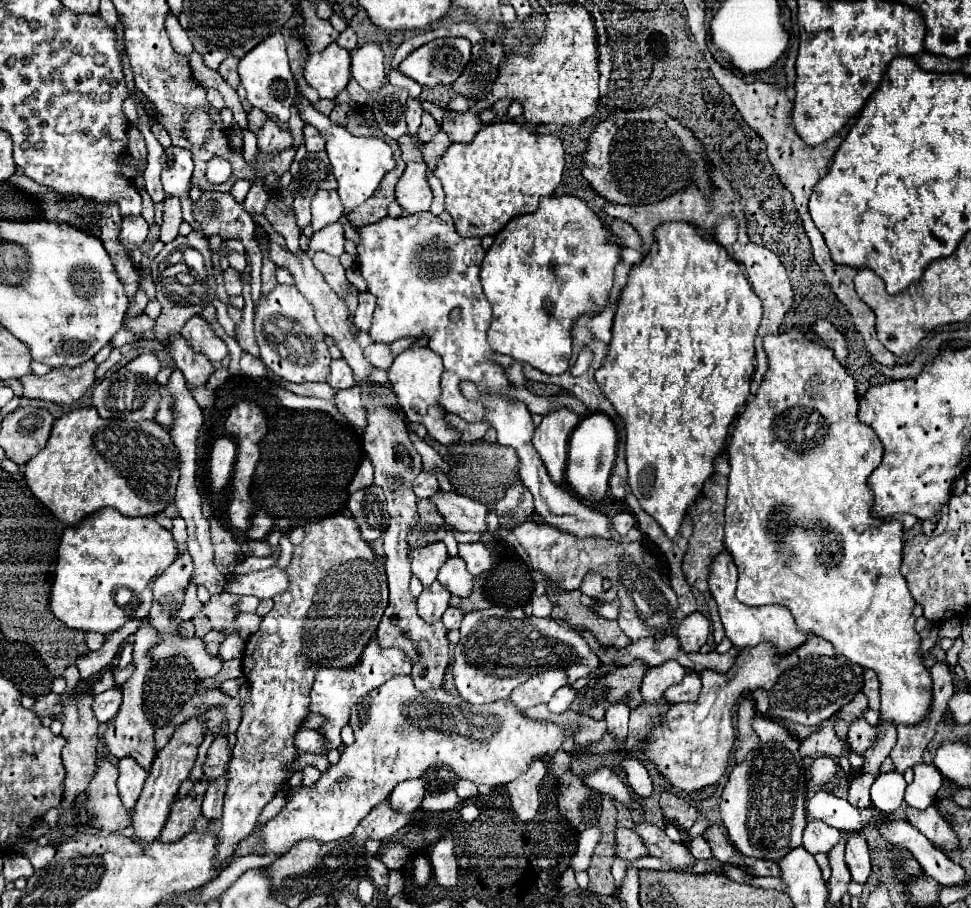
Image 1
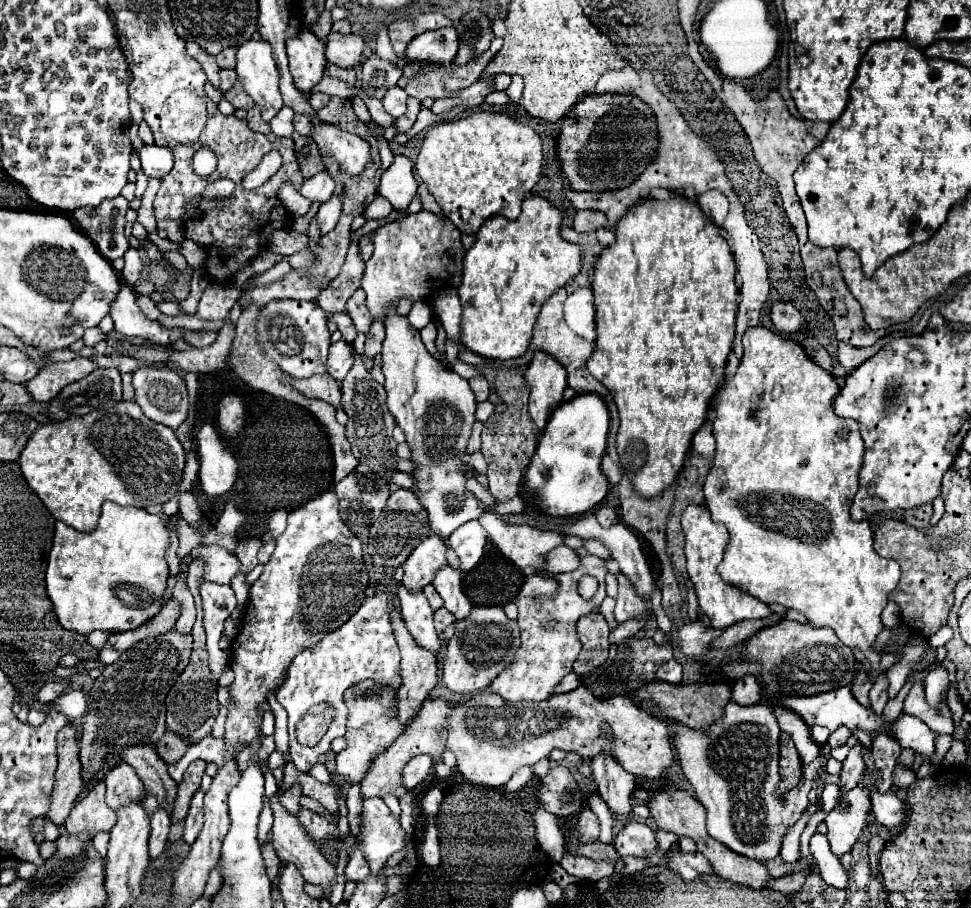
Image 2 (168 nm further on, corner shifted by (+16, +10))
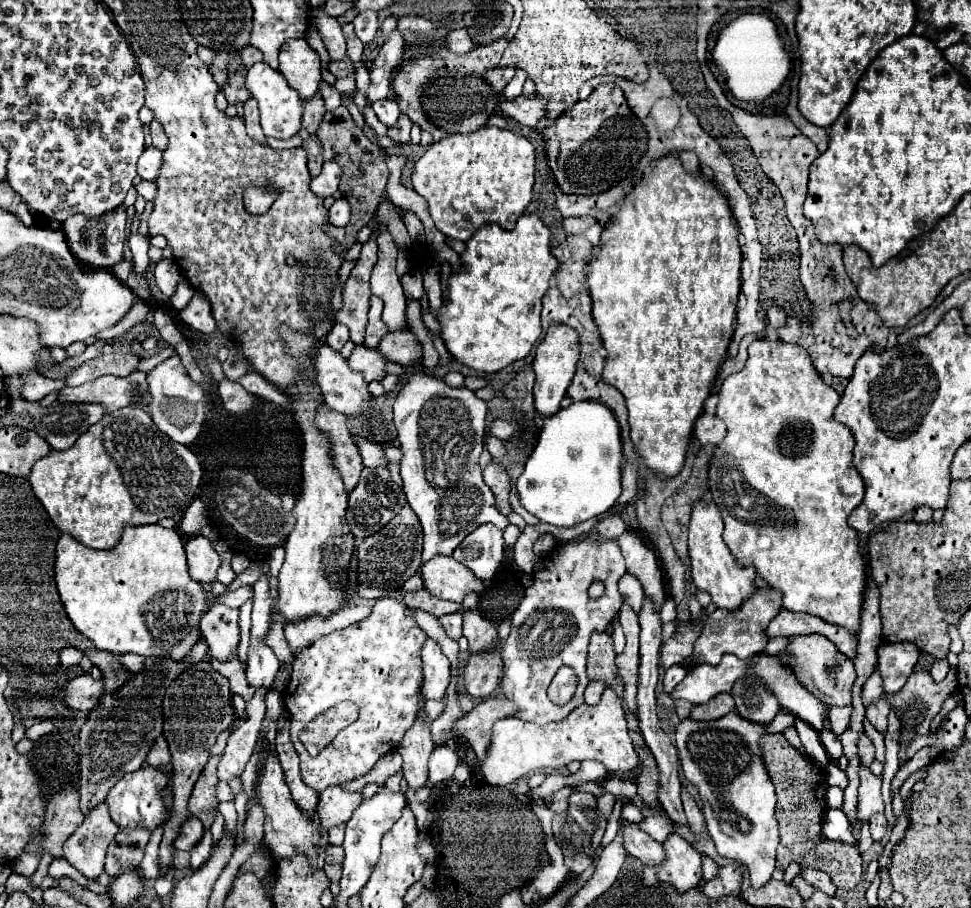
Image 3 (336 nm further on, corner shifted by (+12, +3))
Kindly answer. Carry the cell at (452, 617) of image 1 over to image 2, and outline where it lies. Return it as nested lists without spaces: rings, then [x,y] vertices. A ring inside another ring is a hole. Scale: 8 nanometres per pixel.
[[[440,608],[440,610],[434,612],[434,624],[436,624],[436,632],[442,634],[446,626],[454,624],[454,616],[446,608]]]

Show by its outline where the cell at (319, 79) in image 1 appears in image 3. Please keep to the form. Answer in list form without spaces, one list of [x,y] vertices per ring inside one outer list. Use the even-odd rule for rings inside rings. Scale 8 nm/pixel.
[[[288,39],[284,43],[278,69],[302,99],[312,99],[318,93],[322,63],[320,55],[306,43],[306,39]]]

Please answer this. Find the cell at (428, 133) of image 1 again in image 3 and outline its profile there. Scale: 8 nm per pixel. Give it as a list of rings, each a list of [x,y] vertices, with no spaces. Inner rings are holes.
[[[400,115],[396,125],[388,127],[388,137],[398,141],[398,143],[408,143],[410,141],[410,127],[412,127],[410,117],[408,115]]]

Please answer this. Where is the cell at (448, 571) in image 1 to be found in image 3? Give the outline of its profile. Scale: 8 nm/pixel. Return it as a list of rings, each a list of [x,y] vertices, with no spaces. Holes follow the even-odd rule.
[[[460,607],[460,615],[464,619],[464,637],[468,639],[472,653],[486,651],[498,643],[496,627],[490,621],[486,621],[484,617],[480,617],[480,613]]]

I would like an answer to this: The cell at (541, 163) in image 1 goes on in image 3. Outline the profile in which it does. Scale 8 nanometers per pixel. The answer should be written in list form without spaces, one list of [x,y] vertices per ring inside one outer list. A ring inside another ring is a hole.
[[[488,125],[472,133],[452,133],[436,143],[430,143],[428,151],[416,161],[412,171],[414,191],[428,201],[436,229],[460,241],[468,241],[482,225],[488,223],[498,223],[508,231],[514,229],[518,217],[526,211],[532,199],[534,179],[536,179],[534,145],[520,133]]]

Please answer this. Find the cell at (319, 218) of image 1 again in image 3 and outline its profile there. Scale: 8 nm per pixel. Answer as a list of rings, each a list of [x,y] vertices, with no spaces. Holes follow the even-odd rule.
[[[332,161],[324,163],[322,173],[312,179],[310,189],[318,197],[332,197],[338,191],[338,181],[340,181],[340,167]]]

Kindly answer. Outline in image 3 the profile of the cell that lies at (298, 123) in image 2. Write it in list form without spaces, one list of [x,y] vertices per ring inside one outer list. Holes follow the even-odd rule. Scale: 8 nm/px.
[[[314,95],[310,101],[306,101],[304,105],[304,115],[302,115],[302,129],[308,133],[308,135],[314,135],[318,125],[322,123],[324,119],[324,101],[320,95]]]

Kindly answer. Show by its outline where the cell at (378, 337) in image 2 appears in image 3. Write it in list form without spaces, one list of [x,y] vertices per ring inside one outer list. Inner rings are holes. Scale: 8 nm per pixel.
[[[410,331],[404,333],[386,333],[378,345],[378,351],[394,363],[406,365],[410,361],[416,361],[422,355],[422,347]]]

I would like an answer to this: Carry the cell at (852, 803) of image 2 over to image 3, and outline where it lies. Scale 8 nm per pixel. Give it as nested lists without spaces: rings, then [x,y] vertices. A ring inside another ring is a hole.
[[[860,767],[860,789],[858,789],[858,807],[856,807],[856,813],[858,813],[856,817],[858,817],[860,827],[864,823],[868,823],[872,813],[884,811],[880,785],[882,785],[880,777],[876,777],[868,769]]]

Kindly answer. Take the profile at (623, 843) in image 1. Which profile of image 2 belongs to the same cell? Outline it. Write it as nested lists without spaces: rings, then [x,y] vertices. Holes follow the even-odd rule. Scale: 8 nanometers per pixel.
[[[630,822],[618,832],[614,848],[622,858],[636,856],[636,858],[650,860],[658,852],[658,840],[650,826],[640,822]]]

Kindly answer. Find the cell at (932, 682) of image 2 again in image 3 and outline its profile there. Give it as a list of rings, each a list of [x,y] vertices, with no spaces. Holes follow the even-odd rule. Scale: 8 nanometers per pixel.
[[[938,659],[938,661],[932,665],[932,669],[930,669],[930,675],[932,675],[932,679],[936,679],[936,683],[940,683],[940,681],[946,677],[948,669],[950,669],[948,661],[946,661],[946,659]]]

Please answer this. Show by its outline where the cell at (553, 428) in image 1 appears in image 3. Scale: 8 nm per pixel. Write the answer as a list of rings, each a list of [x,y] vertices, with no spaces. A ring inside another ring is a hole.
[[[552,325],[548,333],[544,335],[542,343],[536,349],[534,357],[534,373],[536,373],[536,383],[534,383],[534,407],[542,417],[548,417],[560,409],[560,401],[566,397],[566,389],[572,383],[574,371],[578,363],[578,335],[570,327],[564,325]]]

